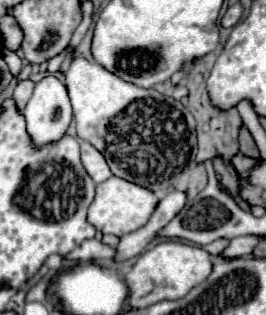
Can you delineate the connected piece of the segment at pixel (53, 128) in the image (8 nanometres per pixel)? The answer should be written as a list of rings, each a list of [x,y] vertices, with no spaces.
[[[55,75],[41,79],[35,85],[23,117],[35,147],[45,147],[47,143],[63,139],[73,119],[65,85]]]

